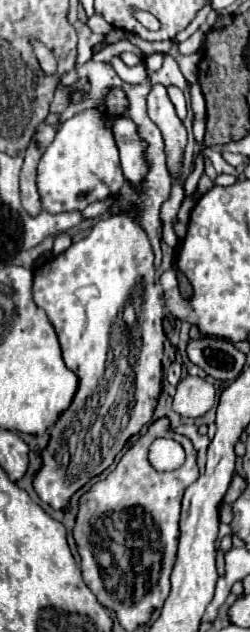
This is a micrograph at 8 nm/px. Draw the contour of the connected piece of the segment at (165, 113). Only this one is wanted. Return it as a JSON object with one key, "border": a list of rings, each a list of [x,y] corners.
{"border":[[[155,84],[147,96],[147,112],[149,118],[159,126],[165,138],[165,150],[169,154],[169,170],[173,170],[173,190],[179,192],[179,198],[183,198],[183,186],[177,182],[181,174],[181,158],[183,148],[187,144],[187,130],[179,116],[175,114],[175,106],[171,104],[165,86]]]}

